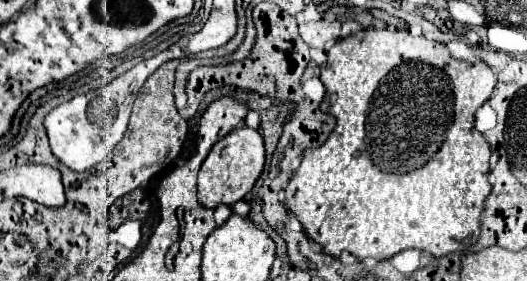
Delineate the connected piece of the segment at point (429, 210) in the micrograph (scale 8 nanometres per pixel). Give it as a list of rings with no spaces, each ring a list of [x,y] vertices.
[[[367,27],[367,29],[361,29],[357,33],[351,33],[339,39],[331,47],[331,51],[327,53],[327,65],[321,65],[319,77],[327,89],[325,99],[321,103],[321,111],[337,117],[337,127],[333,129],[333,133],[321,147],[303,151],[303,161],[285,189],[285,205],[301,221],[307,235],[313,241],[321,243],[327,255],[337,257],[339,251],[349,251],[357,259],[373,257],[377,261],[391,259],[395,253],[403,249],[411,249],[411,247],[429,251],[435,257],[443,257],[453,251],[463,251],[467,245],[475,243],[479,237],[479,215],[483,211],[483,201],[491,193],[491,185],[487,181],[491,149],[485,137],[479,131],[477,133],[473,131],[473,119],[475,119],[475,111],[489,99],[497,83],[497,77],[491,71],[491,67],[483,61],[477,61],[471,65],[471,63],[453,59],[443,43],[427,41],[425,37],[413,37],[409,31],[397,31],[397,29],[387,29],[387,27]]]

